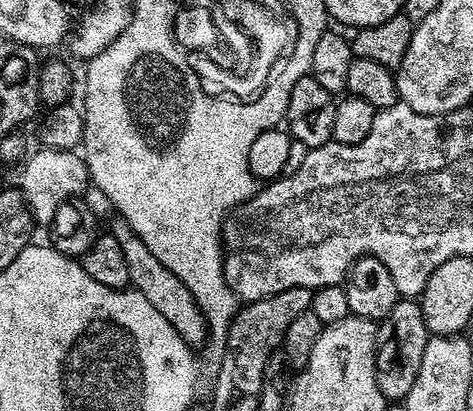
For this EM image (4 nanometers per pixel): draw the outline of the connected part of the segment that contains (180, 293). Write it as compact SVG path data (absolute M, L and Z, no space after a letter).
M119 216L119 218L113 219L109 232L115 237L125 256L125 264L129 268L131 277L130 285L134 289L140 290L145 296L145 300L149 300L149 304L153 304L153 308L157 308L157 312L161 312L161 316L165 316L165 320L169 320L171 327L187 341L188 346L195 348L198 347L198 342L208 341L209 331L203 310L191 295L189 287L175 274L174 269L168 263L166 266L163 263L166 261L160 255L152 252L150 245L144 242L136 231L132 230L126 217Z

